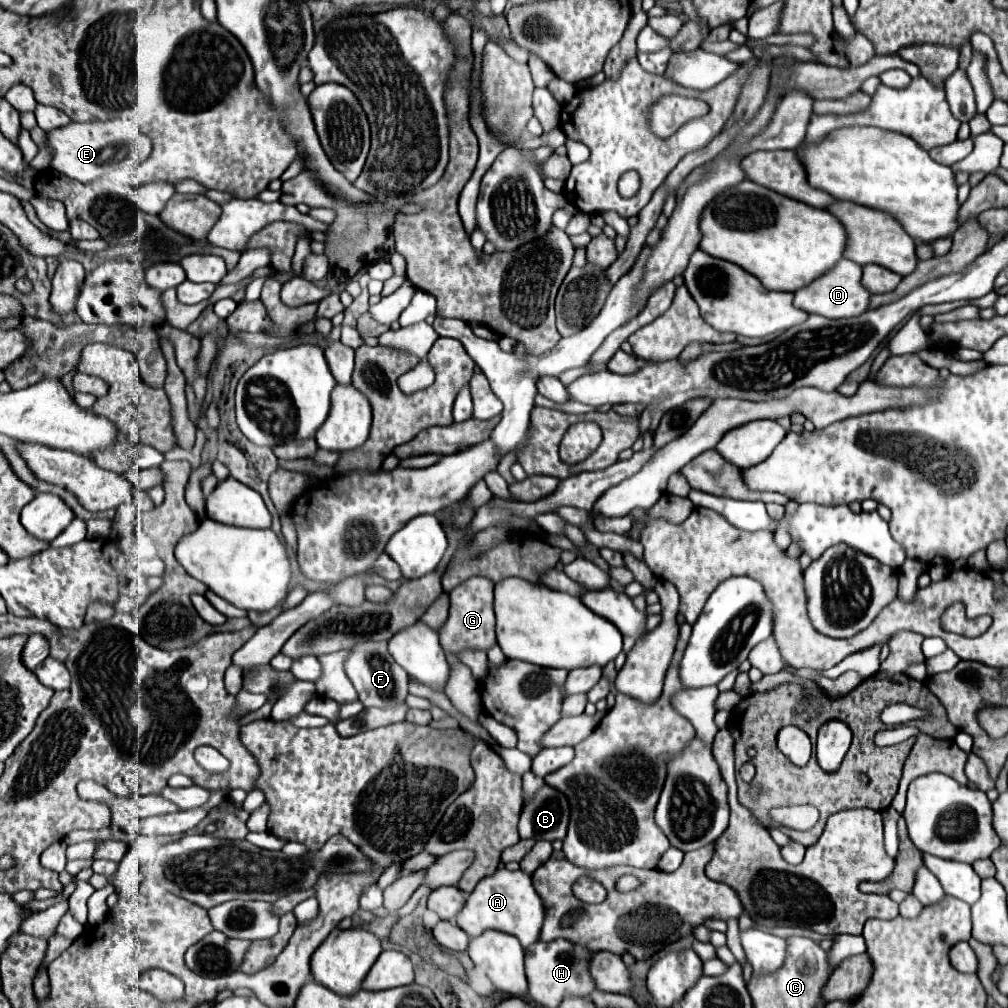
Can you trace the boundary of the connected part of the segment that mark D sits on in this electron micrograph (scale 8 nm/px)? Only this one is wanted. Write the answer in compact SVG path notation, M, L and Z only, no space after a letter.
M841 260L833 272L825 272L825 276L819 276L813 280L813 284L799 288L793 296L793 304L807 314L819 314L825 318L851 318L867 310L871 294L861 286L861 266L851 260Z

